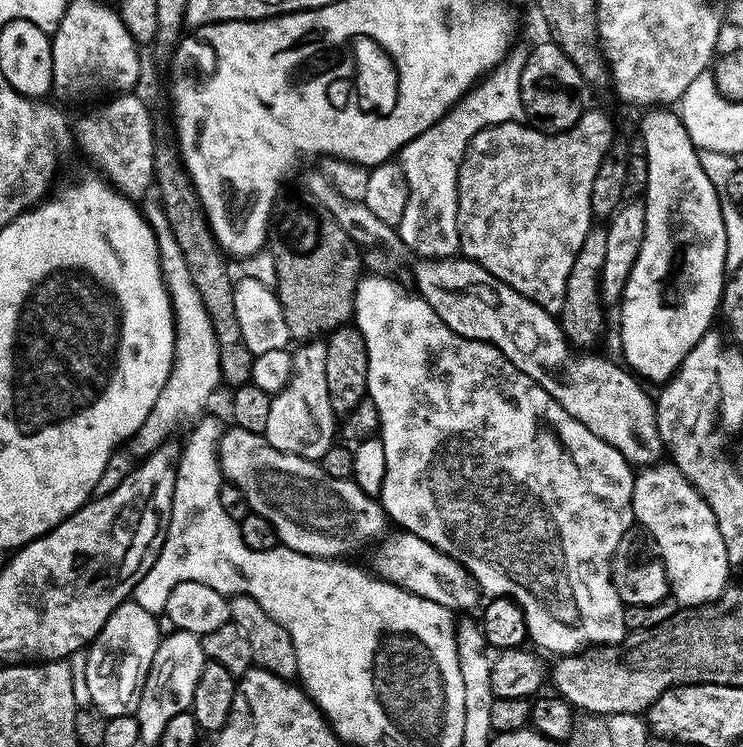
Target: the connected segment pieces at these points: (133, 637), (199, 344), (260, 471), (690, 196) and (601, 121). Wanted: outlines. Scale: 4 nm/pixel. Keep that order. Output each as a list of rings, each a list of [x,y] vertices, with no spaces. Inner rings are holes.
[[[129,598],[123,604],[118,605],[114,614],[106,618],[100,633],[96,639],[88,645],[82,667],[86,674],[86,696],[92,699],[91,707],[101,716],[131,716],[135,714],[140,705],[142,690],[146,686],[146,678],[150,670],[150,662],[154,662],[154,654],[161,642],[161,634],[156,625],[156,616],[153,613],[142,610],[136,601]]]
[[[159,195],[145,196],[142,211],[144,219],[154,230],[154,238],[160,251],[160,269],[164,275],[164,284],[168,287],[168,297],[172,299],[172,311],[176,317],[176,353],[172,359],[172,369],[166,378],[166,386],[162,386],[150,414],[146,414],[146,422],[142,422],[136,433],[124,441],[112,455],[108,469],[96,484],[96,496],[105,496],[114,491],[134,471],[140,461],[145,460],[151,452],[158,450],[163,444],[169,443],[171,436],[168,435],[175,428],[195,421],[207,409],[204,407],[207,406],[208,399],[215,394],[216,387],[221,387],[222,384],[218,338],[214,338],[214,326],[210,326],[210,314],[198,294],[198,286],[194,286],[194,278],[190,278],[190,269],[186,266],[186,254],[182,254],[182,246],[178,246],[178,238],[174,238],[174,230],[170,230],[170,222],[166,222],[166,214],[160,205]]]
[[[229,427],[220,439],[218,451],[223,479],[242,492],[251,511],[262,514],[262,518],[274,526],[280,544],[285,548],[307,556],[348,558],[351,552],[360,552],[364,547],[367,549],[375,545],[385,535],[384,527],[389,527],[390,521],[384,515],[379,499],[366,495],[355,480],[330,478],[330,474],[321,470],[317,461],[275,449],[266,436],[259,432]]]
[[[656,106],[648,112],[640,120],[640,132],[644,135],[644,148],[642,154],[648,160],[648,190],[642,197],[642,203],[646,210],[646,230],[642,238],[642,250],[638,250],[638,258],[634,262],[634,270],[630,270],[630,278],[624,287],[624,294],[618,301],[620,307],[620,348],[624,351],[623,363],[637,377],[643,378],[645,381],[653,380],[656,386],[663,385],[673,374],[682,366],[682,358],[686,358],[686,354],[690,354],[690,350],[694,350],[694,346],[698,346],[698,342],[713,327],[712,319],[717,319],[720,312],[720,299],[724,296],[724,285],[726,283],[727,264],[727,238],[726,224],[723,221],[722,198],[716,193],[714,183],[706,178],[706,173],[702,170],[699,161],[698,149],[692,143],[690,134],[686,134],[686,126],[680,121],[679,115],[675,111],[669,110],[664,106]]]
[[[585,110],[580,115],[580,121],[565,132],[539,132],[524,122],[495,124],[481,130],[465,150],[464,161],[460,164],[460,173],[458,174],[458,234],[460,235],[462,256],[473,260],[478,266],[484,267],[494,278],[506,282],[508,288],[518,290],[518,294],[530,298],[530,302],[542,306],[542,310],[559,314],[564,305],[564,295],[570,278],[570,270],[574,266],[574,258],[578,258],[578,250],[582,250],[582,242],[586,242],[586,234],[594,226],[594,217],[590,206],[590,190],[594,186],[598,166],[602,166],[604,155],[607,154],[613,143],[611,118],[604,112],[592,112],[592,110]]]

